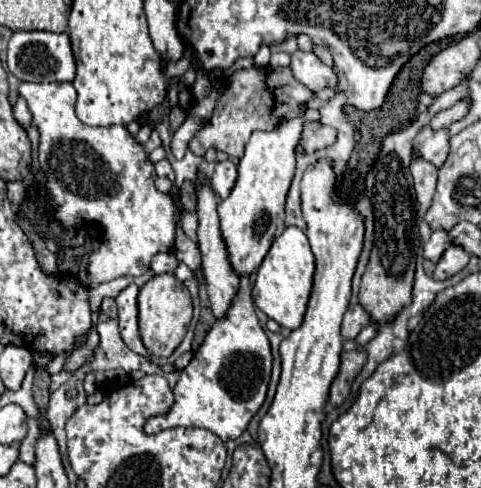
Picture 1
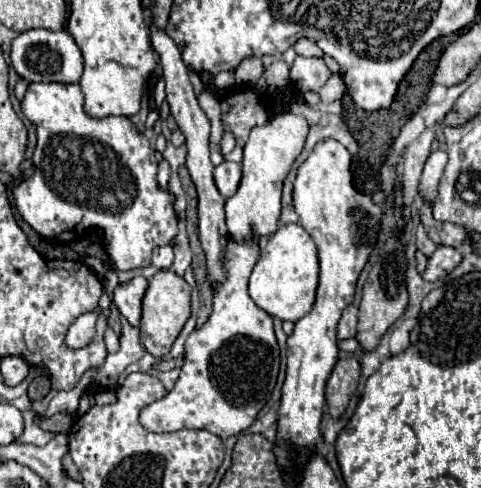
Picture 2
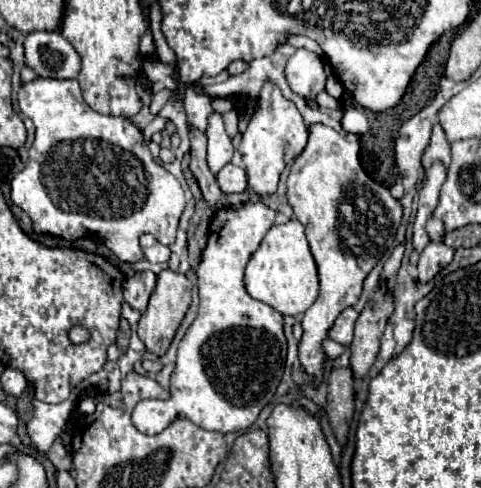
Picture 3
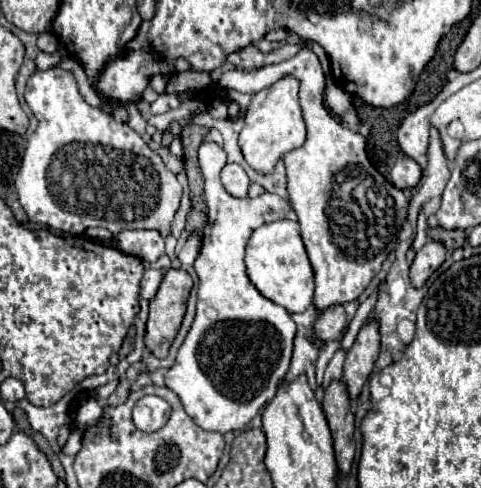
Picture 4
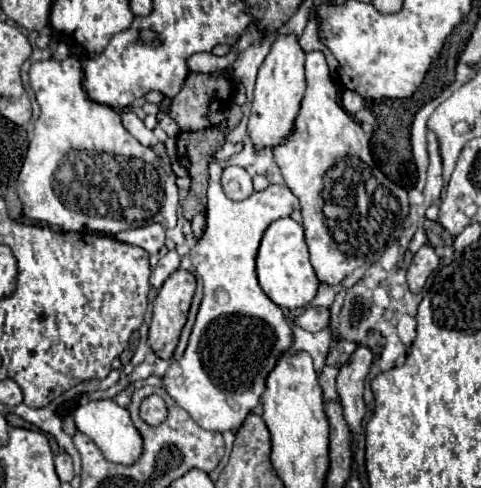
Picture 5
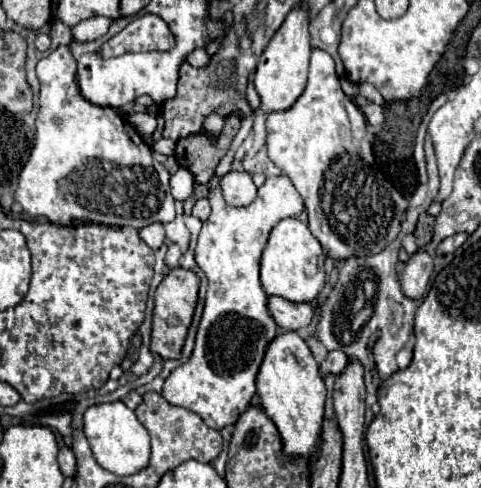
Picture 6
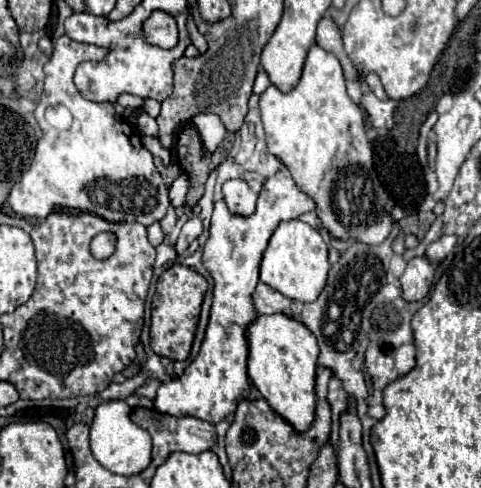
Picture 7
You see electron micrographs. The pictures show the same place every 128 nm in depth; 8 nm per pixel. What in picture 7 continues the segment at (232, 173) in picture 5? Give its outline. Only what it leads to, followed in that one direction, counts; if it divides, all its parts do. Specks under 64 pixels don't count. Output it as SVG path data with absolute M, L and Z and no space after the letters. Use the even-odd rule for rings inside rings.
M228 180L222 188L224 200L228 204L228 210L236 216L250 216L256 210L258 194L250 190L250 186L244 180Z

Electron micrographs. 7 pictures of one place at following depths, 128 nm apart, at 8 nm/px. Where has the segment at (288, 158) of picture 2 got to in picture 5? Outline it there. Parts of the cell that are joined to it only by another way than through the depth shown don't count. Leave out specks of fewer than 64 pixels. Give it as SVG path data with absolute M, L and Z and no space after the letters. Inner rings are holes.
M278 34L270 46L268 58L258 70L254 98L252 98L252 112L248 122L248 134L256 148L268 146L274 148L282 144L294 128L294 118L300 110L300 100L306 90L304 78L304 56L306 52L298 44L296 34Z

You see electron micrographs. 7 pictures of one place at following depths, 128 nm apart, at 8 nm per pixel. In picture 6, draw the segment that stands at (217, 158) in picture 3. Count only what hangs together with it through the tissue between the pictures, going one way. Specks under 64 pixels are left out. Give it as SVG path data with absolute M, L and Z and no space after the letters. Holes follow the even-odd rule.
M286 174L266 178L266 182L258 188L258 198L246 208L228 206L222 196L222 190L218 188L210 190L208 200L212 204L212 212L210 212L210 218L204 222L202 232L198 236L198 244L196 244L196 264L202 268L202 272L206 272L206 278L208 278L206 306L198 326L192 358L186 364L172 370L172 374L164 382L162 396L172 406L180 406L200 414L210 428L222 430L224 426L236 424L238 416L248 408L252 396L256 394L256 374L264 358L266 344L278 332L278 326L272 320L266 306L268 294L264 292L260 284L260 276L258 276L258 262L260 262L262 250L266 246L270 230L282 218L298 216L300 212L304 212L304 202Z

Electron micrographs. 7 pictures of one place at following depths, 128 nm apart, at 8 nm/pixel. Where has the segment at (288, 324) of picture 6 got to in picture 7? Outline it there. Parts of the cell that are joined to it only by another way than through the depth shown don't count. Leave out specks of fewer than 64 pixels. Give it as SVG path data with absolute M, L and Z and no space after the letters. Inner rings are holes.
M258 282L254 296L252 296L252 304L256 308L258 314L274 314L274 312L284 312L288 316L292 316L290 304L292 300L282 296L280 292L276 292L274 288L266 286L264 282Z

